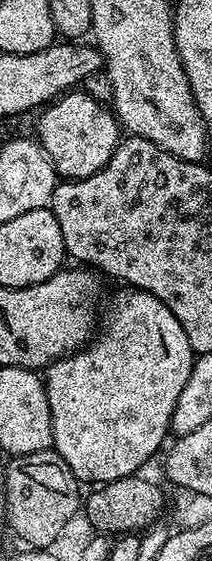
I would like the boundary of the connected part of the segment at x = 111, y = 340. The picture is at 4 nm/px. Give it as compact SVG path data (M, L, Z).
M123 288L112 300L107 319L104 322L102 319L101 329L90 345L46 367L53 448L69 464L80 483L104 484L138 475L143 470L142 466L158 452L159 445L168 441L177 396L181 396L181 388L189 380L196 357L185 328L177 324L177 316L157 296L144 290Z

